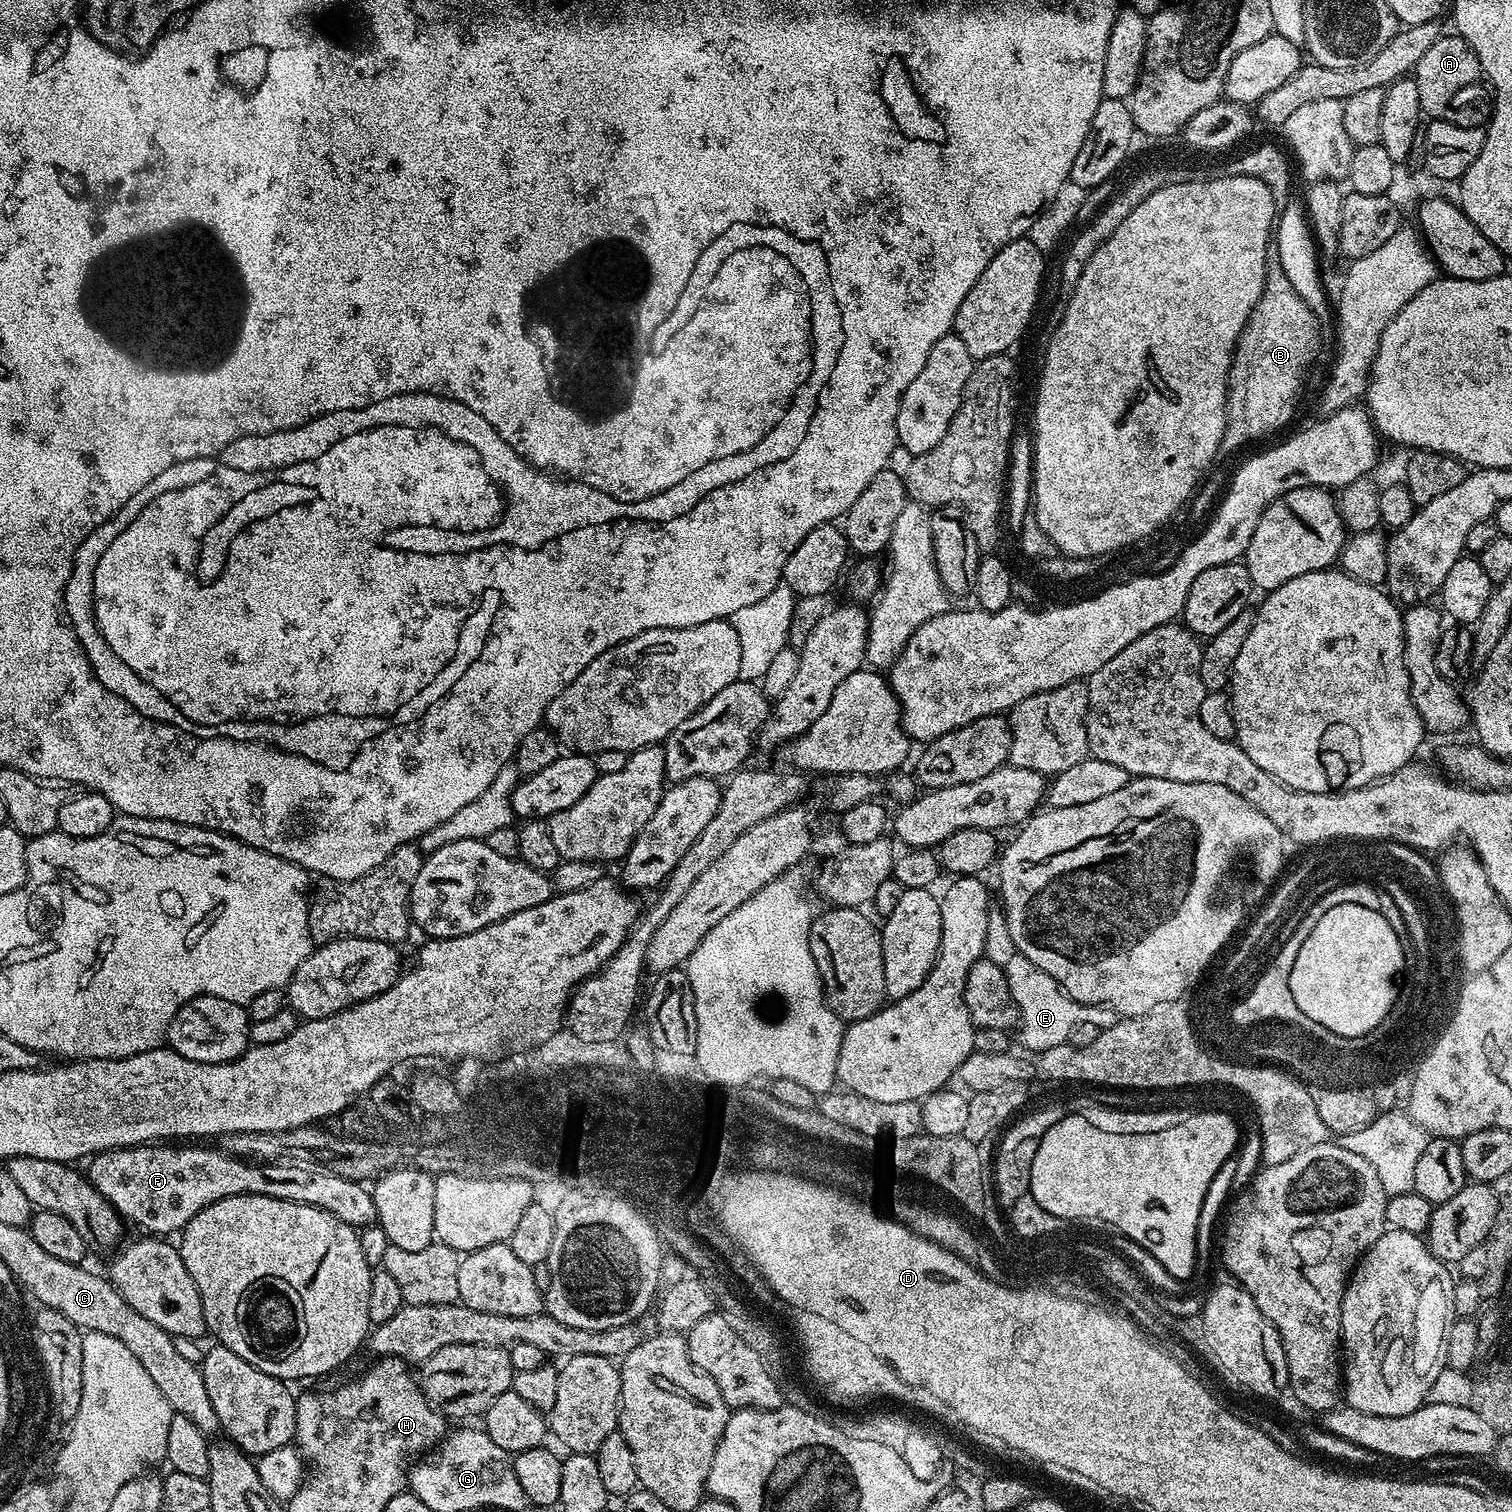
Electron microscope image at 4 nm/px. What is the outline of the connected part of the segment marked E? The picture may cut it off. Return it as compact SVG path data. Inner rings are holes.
M1016 955L1010 958L1010 962L1004 967L1006 982L1010 994L1020 1011L1020 1023L1018 1033L1018 1044L1029 1048L1032 1054L1039 1054L1050 1050L1050 1046L1067 1044L1070 1038L1070 1030L1078 1026L1081 1019L1087 1019L1092 1012L1091 1005L1079 1004L1074 998L1070 998L1060 989L1060 984L1046 970L1038 970L1030 958Z

